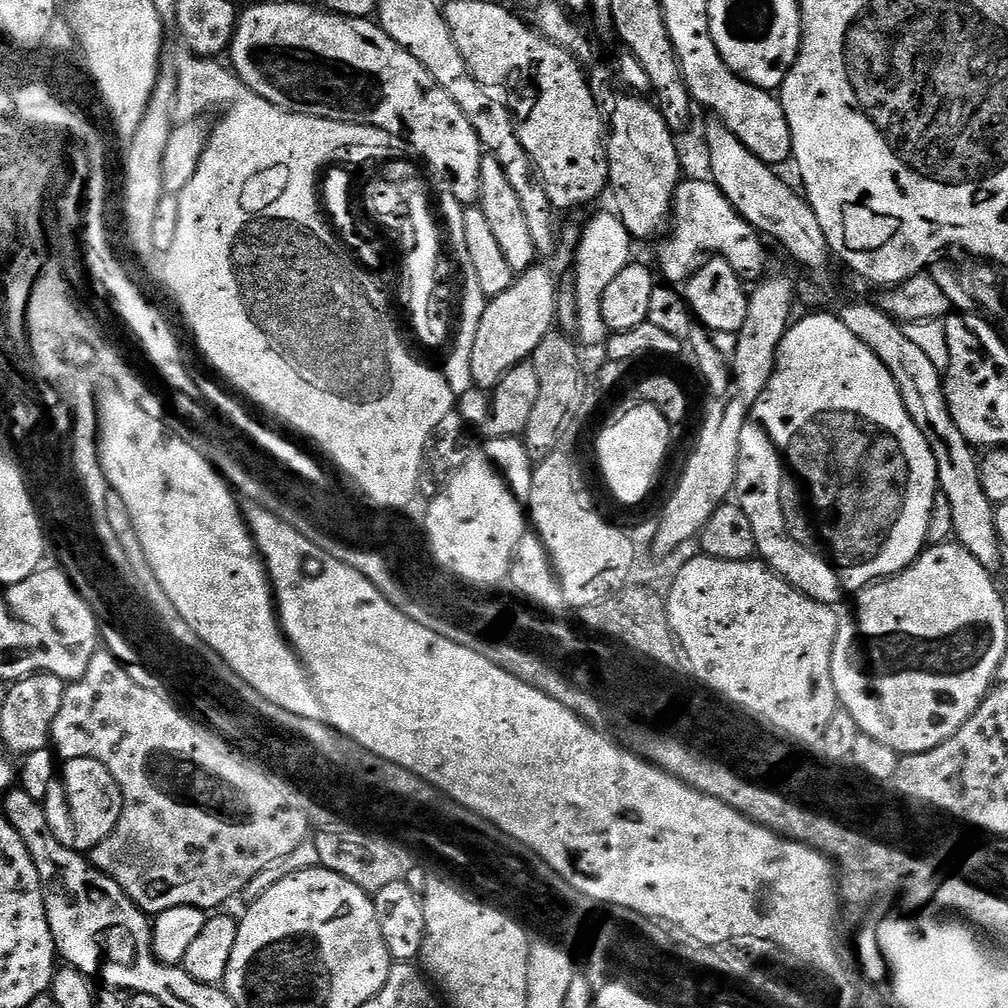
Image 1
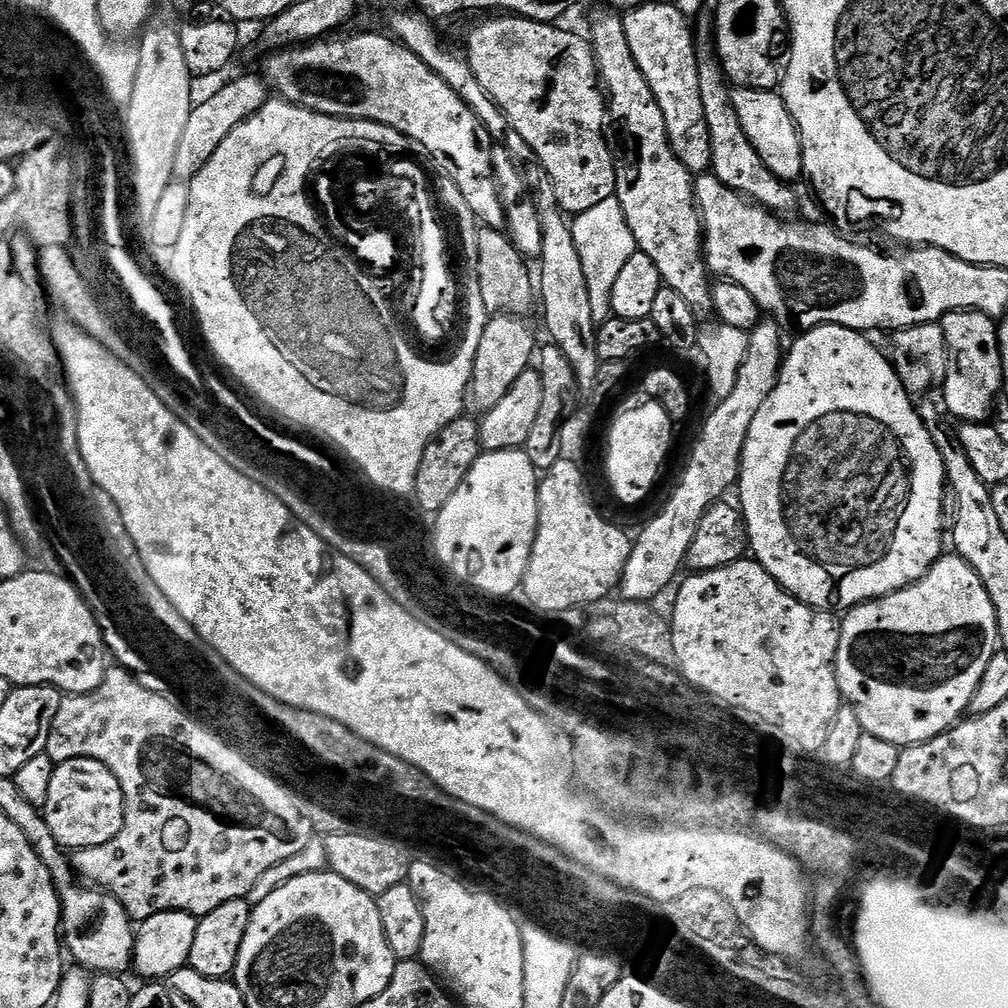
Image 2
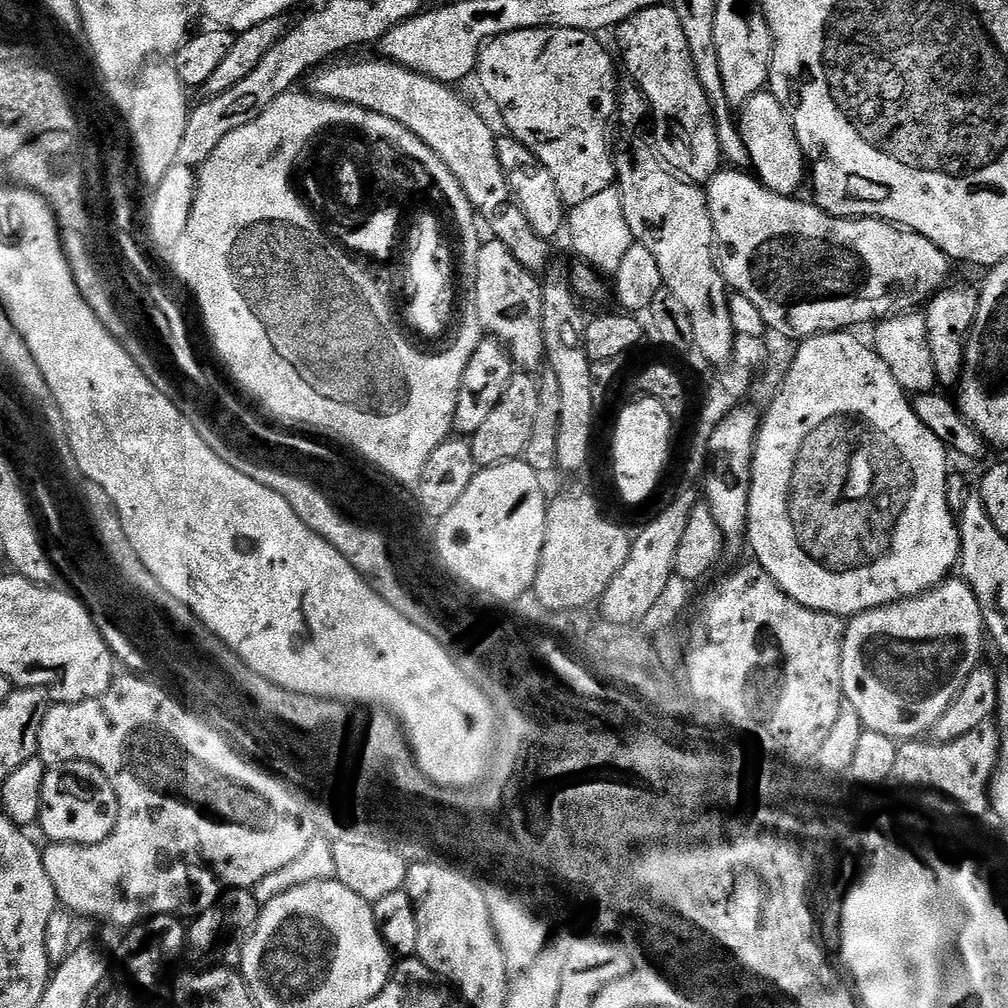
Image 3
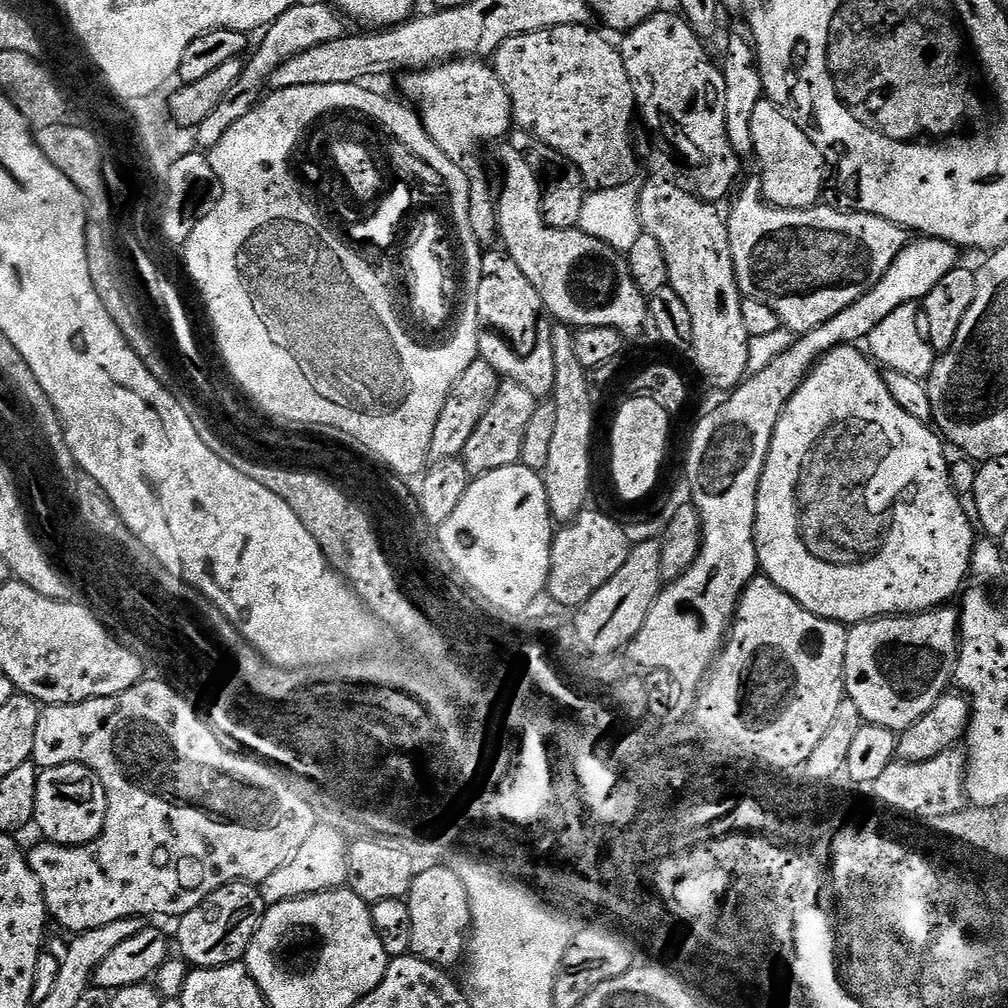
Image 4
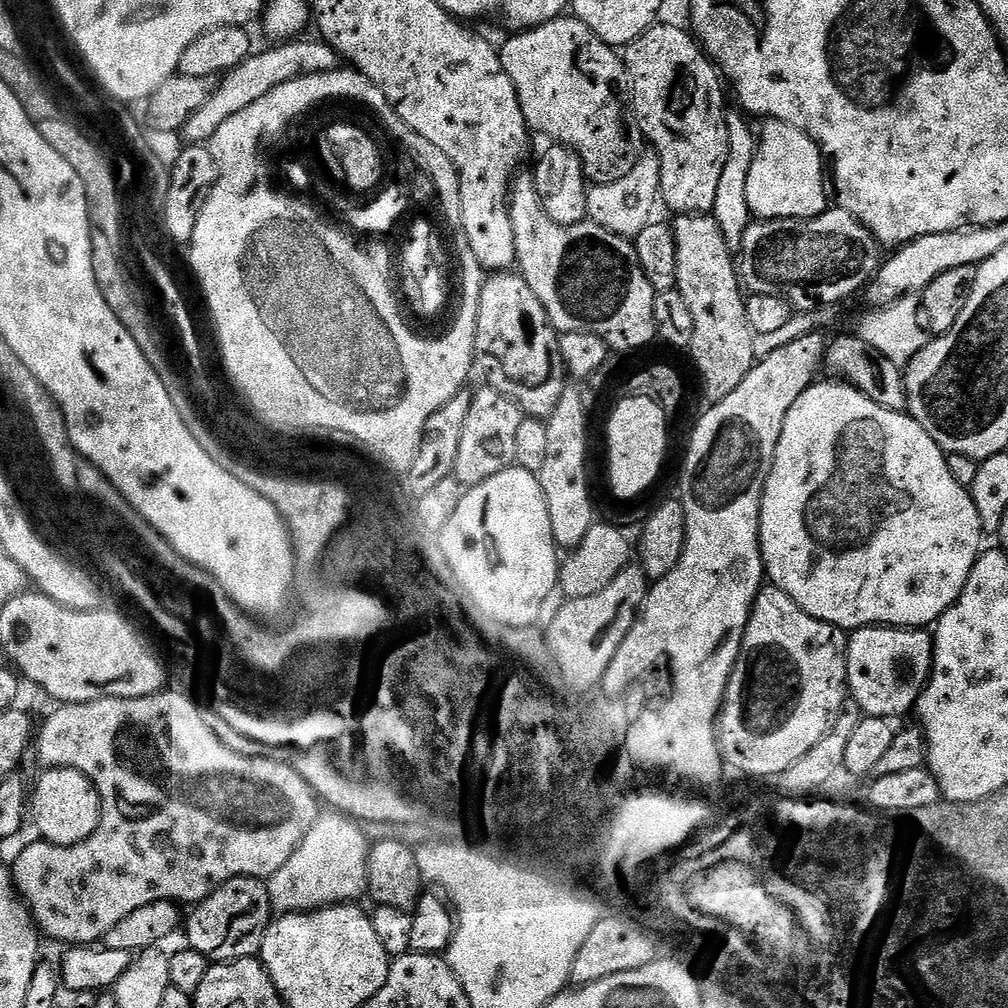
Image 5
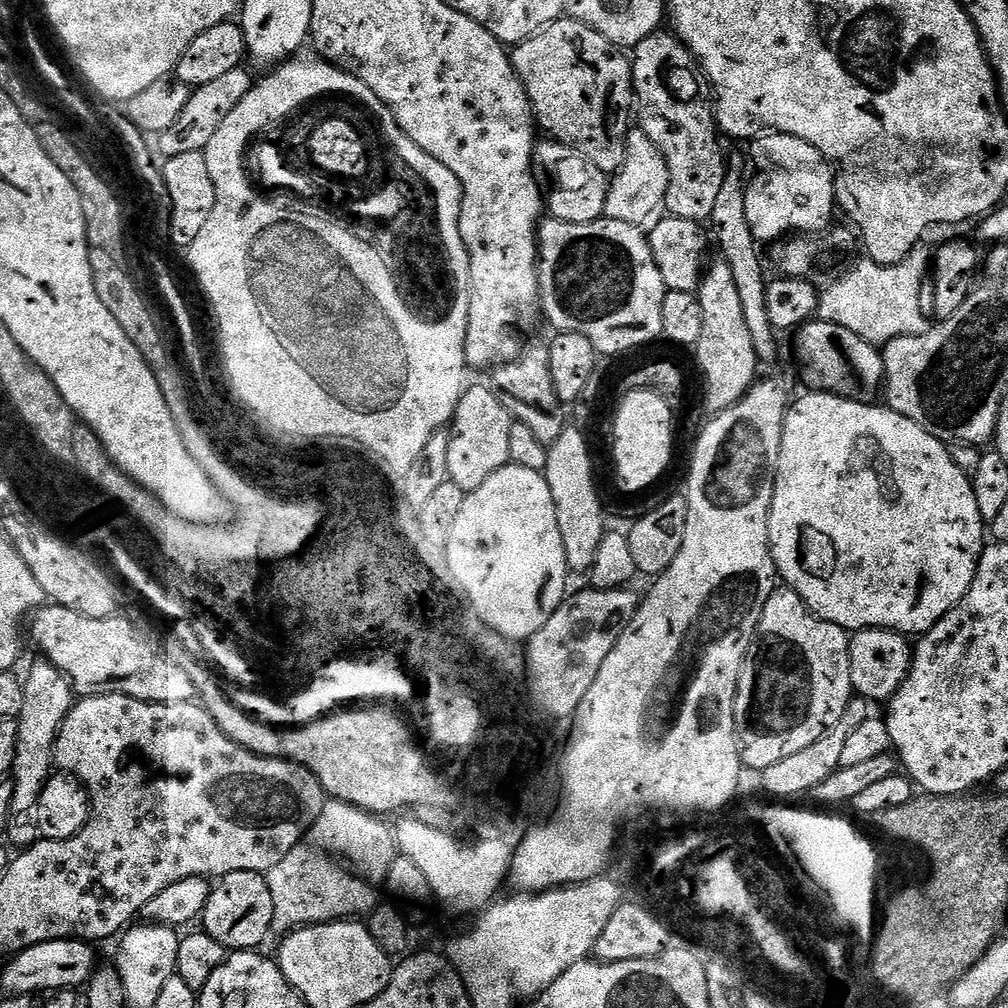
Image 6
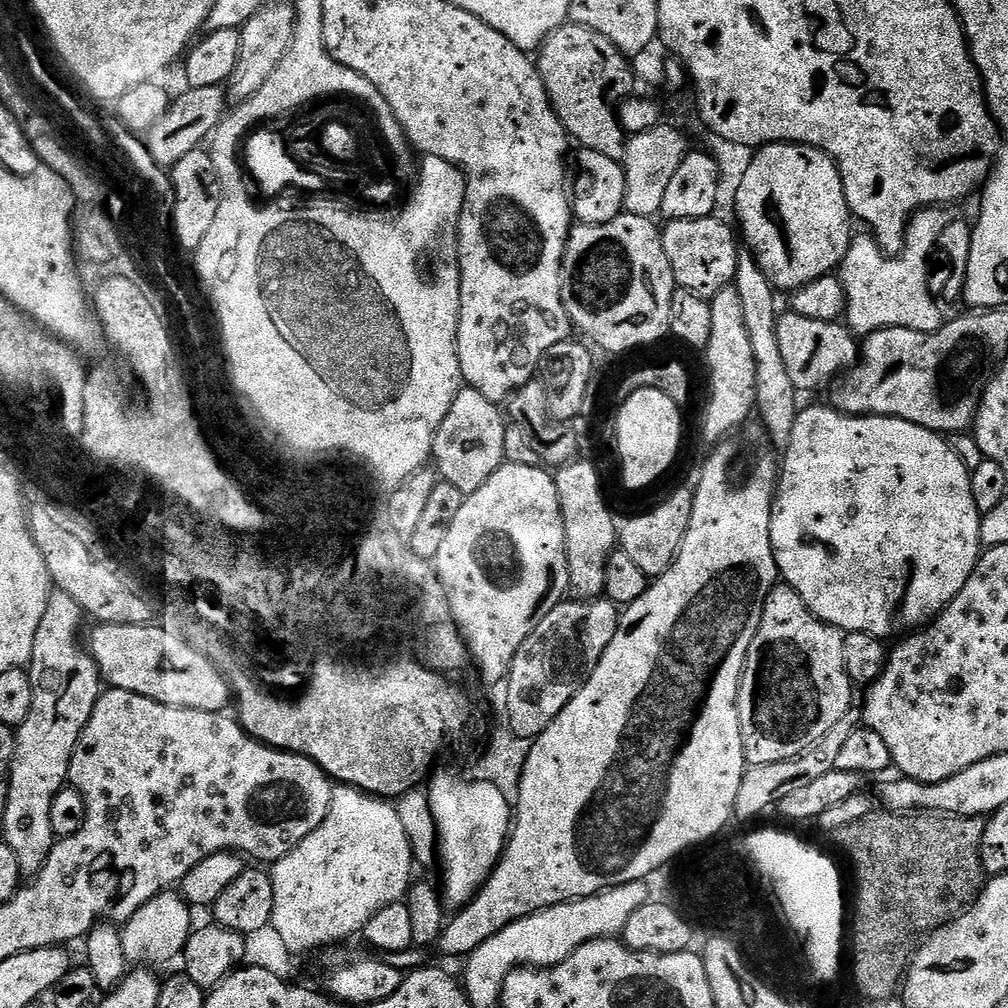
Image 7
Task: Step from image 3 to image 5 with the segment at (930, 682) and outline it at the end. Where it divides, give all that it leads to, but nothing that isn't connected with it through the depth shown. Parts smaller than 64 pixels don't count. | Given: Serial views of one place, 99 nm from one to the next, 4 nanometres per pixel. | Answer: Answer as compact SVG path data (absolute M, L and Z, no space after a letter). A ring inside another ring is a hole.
M857 628L848 638L848 690L864 716L897 718L911 713L932 675L931 631L919 628Z

